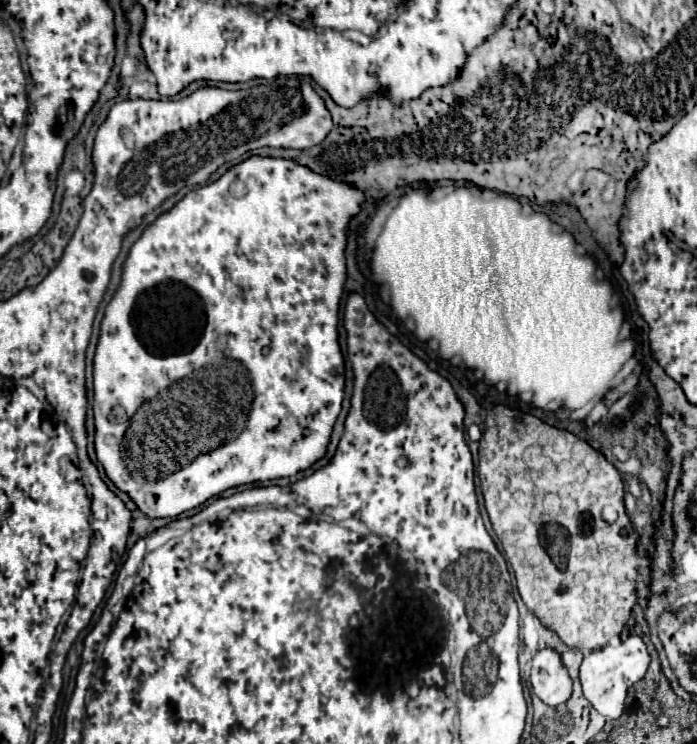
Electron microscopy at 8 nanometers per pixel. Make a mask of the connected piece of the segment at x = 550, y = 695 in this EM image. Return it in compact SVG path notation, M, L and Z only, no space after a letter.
M539 650L531 660L533 692L547 704L559 706L571 696L571 678L555 650Z

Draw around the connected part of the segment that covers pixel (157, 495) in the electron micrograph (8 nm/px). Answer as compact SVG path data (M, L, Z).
M255 154L231 166L213 184L187 192L171 210L159 214L131 246L123 262L121 284L105 308L99 328L99 342L93 358L93 416L97 460L103 464L107 478L121 492L129 494L143 514L149 518L177 518L229 488L295 476L299 470L311 468L325 456L333 424L341 412L345 386L345 366L337 332L339 300L347 276L345 228L351 218L359 214L363 202L365 194L349 182L337 182L329 176L315 174L311 168L289 158Z

